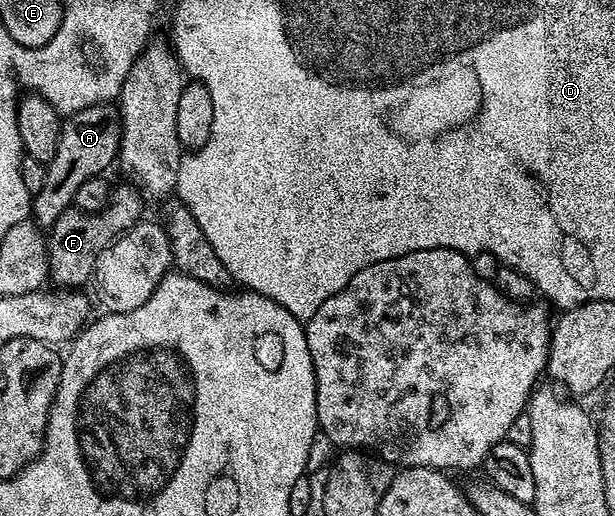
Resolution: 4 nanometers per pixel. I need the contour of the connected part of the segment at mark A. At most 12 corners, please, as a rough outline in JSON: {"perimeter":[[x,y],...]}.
{"perimeter":[[102,100],[62,121],[31,218],[48,228],[80,185],[118,161],[121,123]]}

